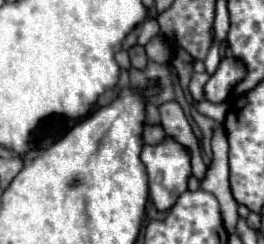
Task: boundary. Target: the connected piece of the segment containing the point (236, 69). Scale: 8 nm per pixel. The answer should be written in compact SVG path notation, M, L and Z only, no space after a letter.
M225 57L219 65L219 69L211 75L211 79L205 85L205 99L213 103L221 103L229 97L233 87L245 79L247 69L243 67L241 59Z

